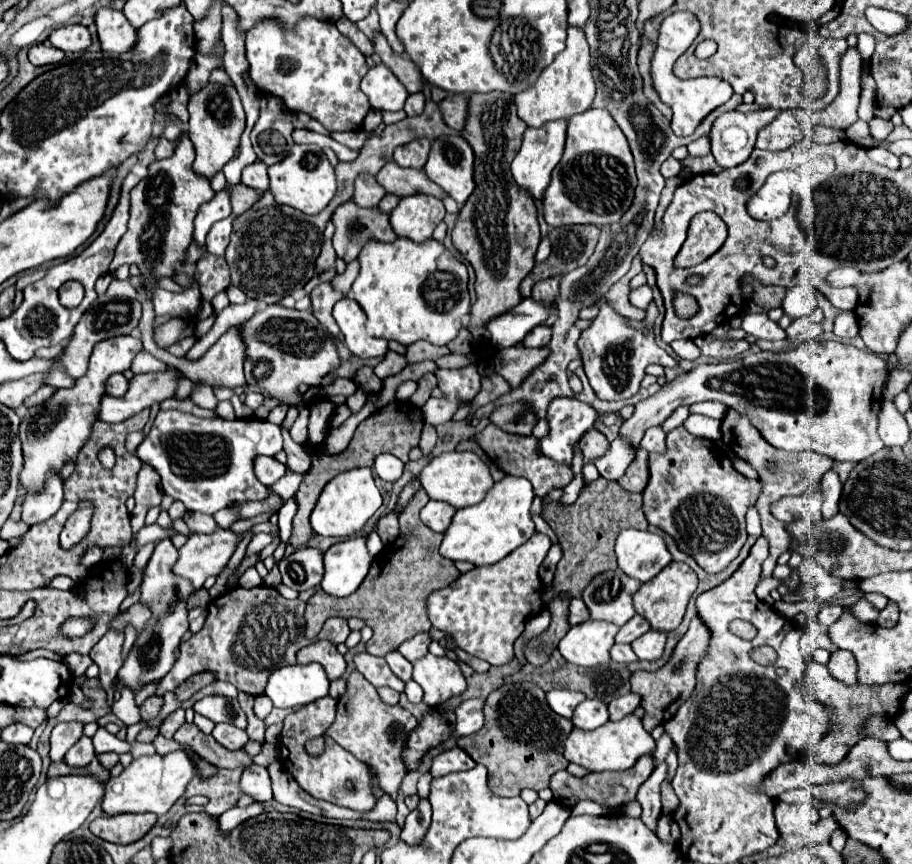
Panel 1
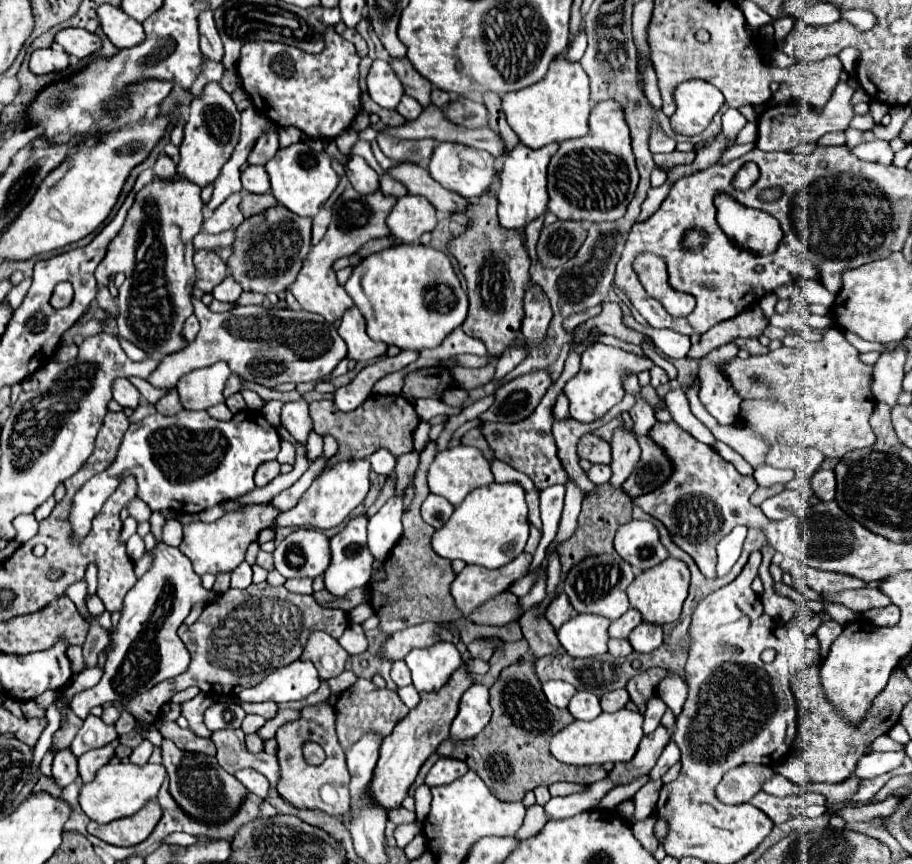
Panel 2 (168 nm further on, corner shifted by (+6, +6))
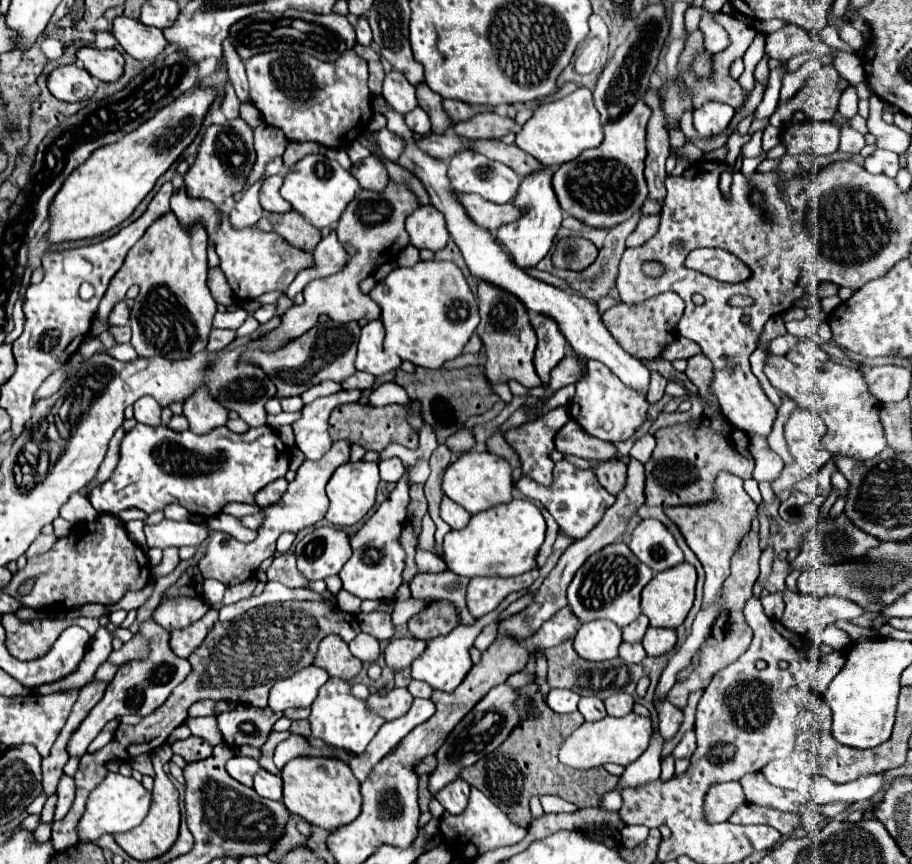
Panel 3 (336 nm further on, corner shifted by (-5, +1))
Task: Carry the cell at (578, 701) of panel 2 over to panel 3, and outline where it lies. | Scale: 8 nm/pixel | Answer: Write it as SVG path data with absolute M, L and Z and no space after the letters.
M593 696L581 698L581 702L579 702L579 712L583 714L583 718L585 718L587 722L603 720L603 718L607 716L603 700L601 700L601 698L593 698Z

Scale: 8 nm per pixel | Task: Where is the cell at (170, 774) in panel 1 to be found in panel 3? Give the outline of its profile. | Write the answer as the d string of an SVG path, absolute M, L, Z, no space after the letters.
M107 772L105 780L89 794L87 810L79 822L79 838L81 840L95 840L101 834L115 834L127 832L143 822L151 806L151 792L143 788L143 784L135 778L121 776L119 772Z

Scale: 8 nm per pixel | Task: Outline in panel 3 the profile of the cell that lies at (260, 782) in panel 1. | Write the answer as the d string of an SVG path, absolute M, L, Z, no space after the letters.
M259 770L257 776L255 776L255 784L253 784L253 790L263 796L263 798L269 798L269 800L281 800L283 792L281 792L281 778L275 776L275 774L269 774L267 770Z

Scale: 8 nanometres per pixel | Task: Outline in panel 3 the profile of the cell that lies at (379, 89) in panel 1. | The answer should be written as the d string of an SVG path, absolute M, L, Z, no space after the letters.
M391 70L385 80L383 80L383 98L389 102L389 106L393 110L397 110L399 114L407 114L417 106L417 98L415 98L415 86L409 84L405 80L405 76L401 76L401 72Z

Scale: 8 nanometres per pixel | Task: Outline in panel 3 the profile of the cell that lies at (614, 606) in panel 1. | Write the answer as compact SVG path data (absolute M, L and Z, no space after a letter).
M623 542L609 544L603 550L599 550L597 554L589 556L585 566L581 566L581 570L577 570L573 582L569 584L569 590L567 590L569 606L581 622L607 618L607 620L613 620L619 628L623 628L623 626L631 624L633 620L637 620L637 616L641 616L641 608L639 608L641 590L645 588L645 584L651 578L653 578L653 572L649 570L649 566L643 566L631 554L627 544L623 544Z

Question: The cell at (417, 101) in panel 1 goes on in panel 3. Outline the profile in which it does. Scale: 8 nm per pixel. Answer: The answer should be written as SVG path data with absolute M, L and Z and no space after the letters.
M419 106L415 110L411 110L409 114L405 114L405 122L407 126L415 132L415 134L429 134L431 132L431 126L429 126L429 116L425 114L425 110L421 110Z

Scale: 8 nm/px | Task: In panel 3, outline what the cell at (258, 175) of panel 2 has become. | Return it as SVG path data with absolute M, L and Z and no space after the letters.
M281 174L269 176L263 182L261 194L259 194L263 210L267 210L267 212L287 212L287 210L291 210L289 202L285 202L285 198L281 198L281 194L279 194L281 184L283 184L283 176Z

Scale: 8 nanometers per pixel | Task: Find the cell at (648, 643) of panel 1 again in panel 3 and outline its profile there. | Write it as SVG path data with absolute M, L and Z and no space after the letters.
M649 628L643 636L643 648L647 656L661 656L675 648L677 636L671 628Z

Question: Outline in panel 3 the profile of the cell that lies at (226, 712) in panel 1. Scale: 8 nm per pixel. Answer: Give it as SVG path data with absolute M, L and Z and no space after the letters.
M237 706L231 712L221 712L217 716L217 726L223 734L223 740L231 748L237 748L241 744L259 748L267 740L277 718L281 718L281 712L273 712L269 708L261 712L253 706Z

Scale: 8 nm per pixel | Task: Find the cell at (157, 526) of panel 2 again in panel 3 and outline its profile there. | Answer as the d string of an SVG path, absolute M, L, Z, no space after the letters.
M171 546L171 548L165 548L161 562L159 562L157 566L153 566L153 578L157 580L157 578L161 578L161 576L171 574L171 572L177 568L177 564L179 564L177 548L173 548L173 546Z

